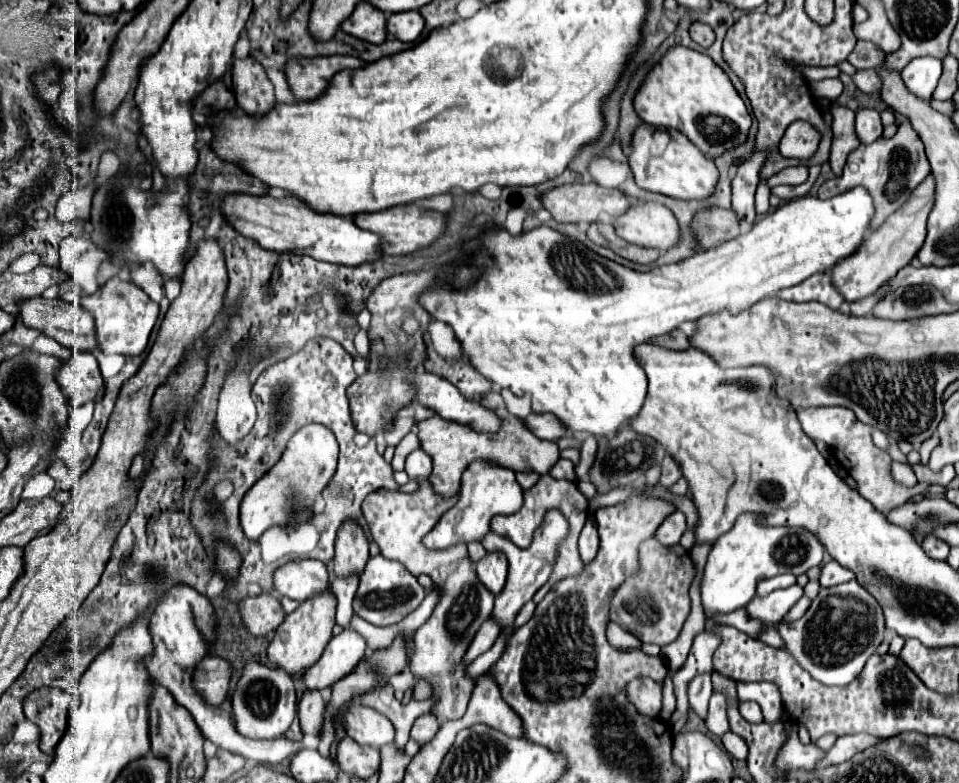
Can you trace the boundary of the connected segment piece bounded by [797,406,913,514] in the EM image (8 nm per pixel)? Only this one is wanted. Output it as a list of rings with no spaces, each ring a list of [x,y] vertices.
[[[805,408],[797,412],[803,432],[813,440],[823,440],[835,454],[835,458],[843,464],[843,468],[857,480],[857,492],[869,500],[879,512],[887,514],[891,508],[905,504],[913,498],[913,490],[899,484],[891,476],[891,456],[879,448],[875,448],[871,440],[873,428],[859,422],[851,410],[847,408]]]

